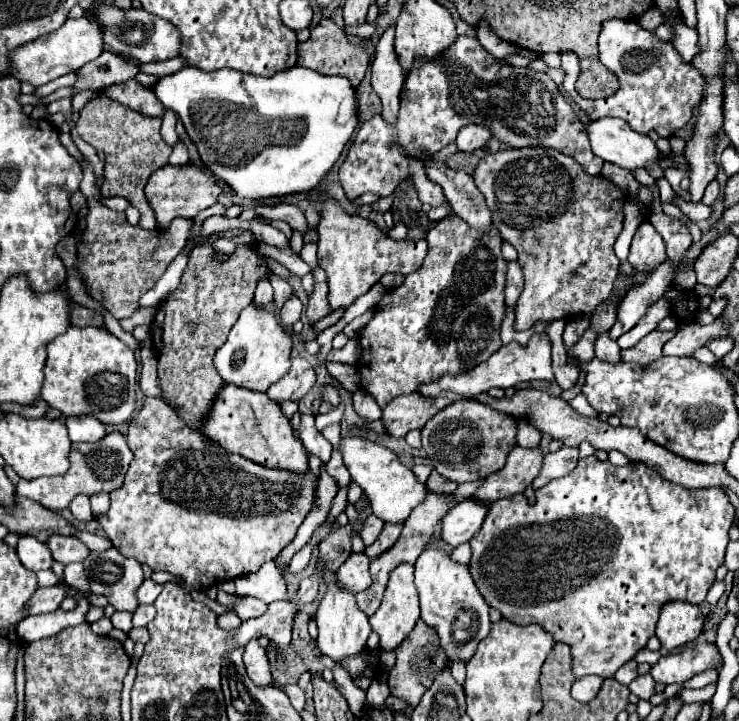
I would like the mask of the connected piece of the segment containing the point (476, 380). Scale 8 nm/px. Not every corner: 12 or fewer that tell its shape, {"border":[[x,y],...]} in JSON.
{"border":[[548,335],[502,345],[488,361],[418,387],[476,397],[490,387],[554,379]]}

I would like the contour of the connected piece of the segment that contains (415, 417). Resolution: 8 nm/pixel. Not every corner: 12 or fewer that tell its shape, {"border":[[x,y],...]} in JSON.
{"border":[[400,395],[382,409],[384,431],[404,437],[452,401]]}

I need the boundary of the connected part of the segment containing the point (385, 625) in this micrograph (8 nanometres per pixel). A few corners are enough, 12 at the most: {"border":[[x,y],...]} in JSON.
{"border":[[414,565],[390,571],[370,617],[380,647],[396,649],[418,617]]}

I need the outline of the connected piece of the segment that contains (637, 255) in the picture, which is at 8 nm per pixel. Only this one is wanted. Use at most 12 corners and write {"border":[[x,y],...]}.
{"border":[[644,221],[630,245],[630,265],[652,271],[666,261],[660,233]]}

